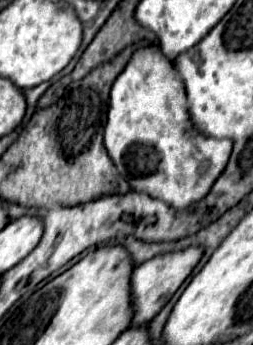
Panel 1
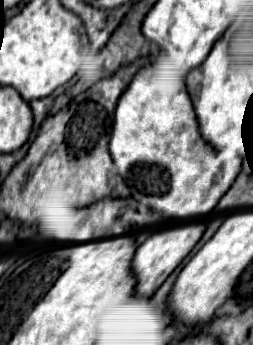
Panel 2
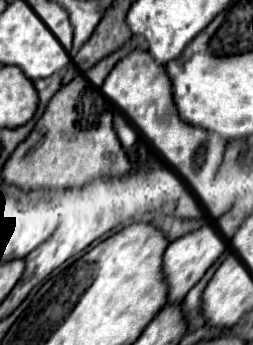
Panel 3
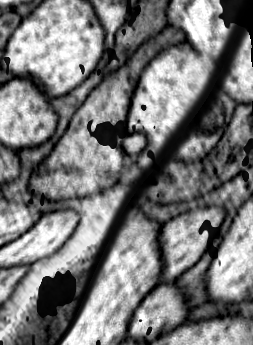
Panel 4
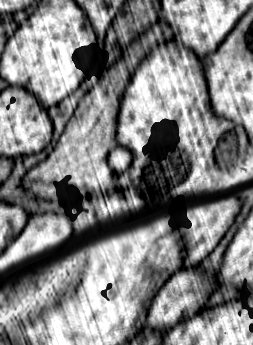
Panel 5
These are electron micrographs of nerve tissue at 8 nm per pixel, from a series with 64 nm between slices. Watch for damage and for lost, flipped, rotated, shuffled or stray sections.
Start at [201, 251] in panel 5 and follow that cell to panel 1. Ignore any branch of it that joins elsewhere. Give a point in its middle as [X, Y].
[154, 282]

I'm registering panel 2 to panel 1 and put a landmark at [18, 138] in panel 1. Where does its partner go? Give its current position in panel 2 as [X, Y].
[22, 154]

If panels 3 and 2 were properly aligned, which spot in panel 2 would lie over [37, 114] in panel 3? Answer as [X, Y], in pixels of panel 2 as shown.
[35, 137]

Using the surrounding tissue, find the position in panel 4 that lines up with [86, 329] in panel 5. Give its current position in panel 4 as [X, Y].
[80, 341]

